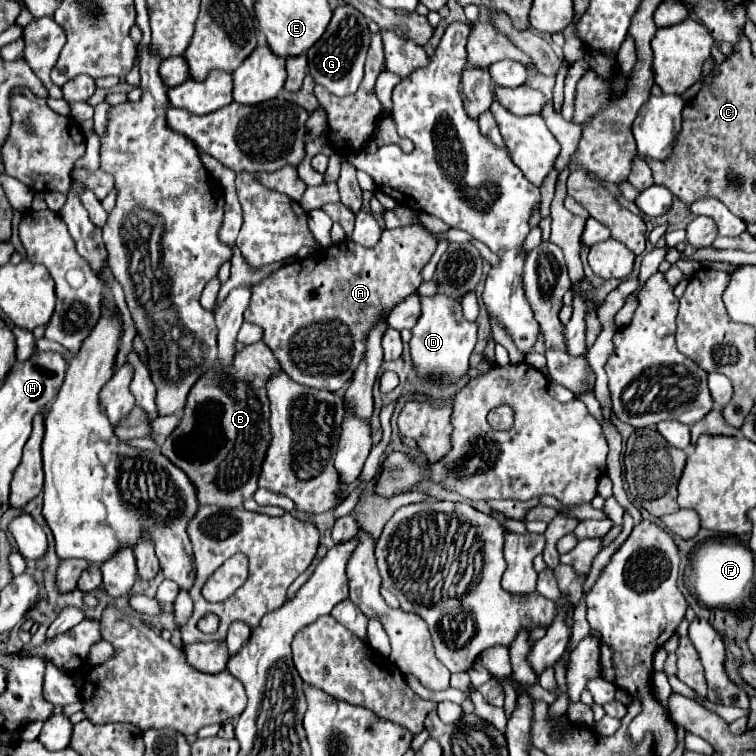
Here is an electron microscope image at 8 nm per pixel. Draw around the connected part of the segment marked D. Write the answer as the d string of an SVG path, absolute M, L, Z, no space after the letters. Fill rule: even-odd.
M436 293L434 297L422 297L422 315L412 329L410 357L420 381L434 379L442 389L458 383L470 367L470 353L476 343L476 323L462 317L462 307L458 301Z

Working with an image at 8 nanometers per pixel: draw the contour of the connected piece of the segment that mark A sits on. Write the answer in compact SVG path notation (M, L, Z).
M328 203L322 205L322 211L332 221L338 221L342 229L346 229L346 241L318 249L306 259L288 263L262 283L254 285L250 305L244 311L244 319L264 329L262 341L272 349L282 371L286 371L296 383L336 393L344 383L352 379L354 369L364 355L366 333L374 325L376 315L380 311L390 311L420 287L420 271L432 257L436 239L422 225L406 225L398 229L384 229L376 247L366 249L350 239L350 231L354 229L354 213L348 207L342 203Z

